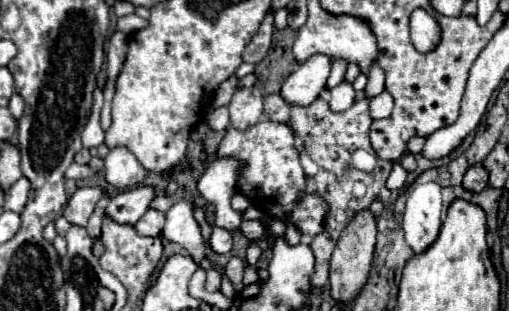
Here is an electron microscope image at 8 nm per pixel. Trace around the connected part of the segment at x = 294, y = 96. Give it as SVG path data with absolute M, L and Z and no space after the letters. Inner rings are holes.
M312 55L300 67L288 75L288 79L282 85L280 95L290 105L310 105L320 91L326 85L326 79L330 75L332 59L326 55Z

